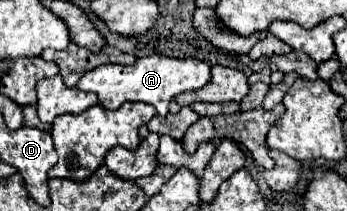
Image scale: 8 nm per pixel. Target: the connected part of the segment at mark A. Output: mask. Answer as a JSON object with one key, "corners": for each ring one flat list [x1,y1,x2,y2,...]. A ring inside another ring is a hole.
{"corners":[[148,55,140,57,134,65,100,65,88,73,82,75,78,81,80,91,96,93,100,99,100,105,106,109,118,109,126,101,142,101,156,107,158,115,168,113,168,103,172,97,200,89,210,79,210,65,198,59,172,59,166,55]]}

